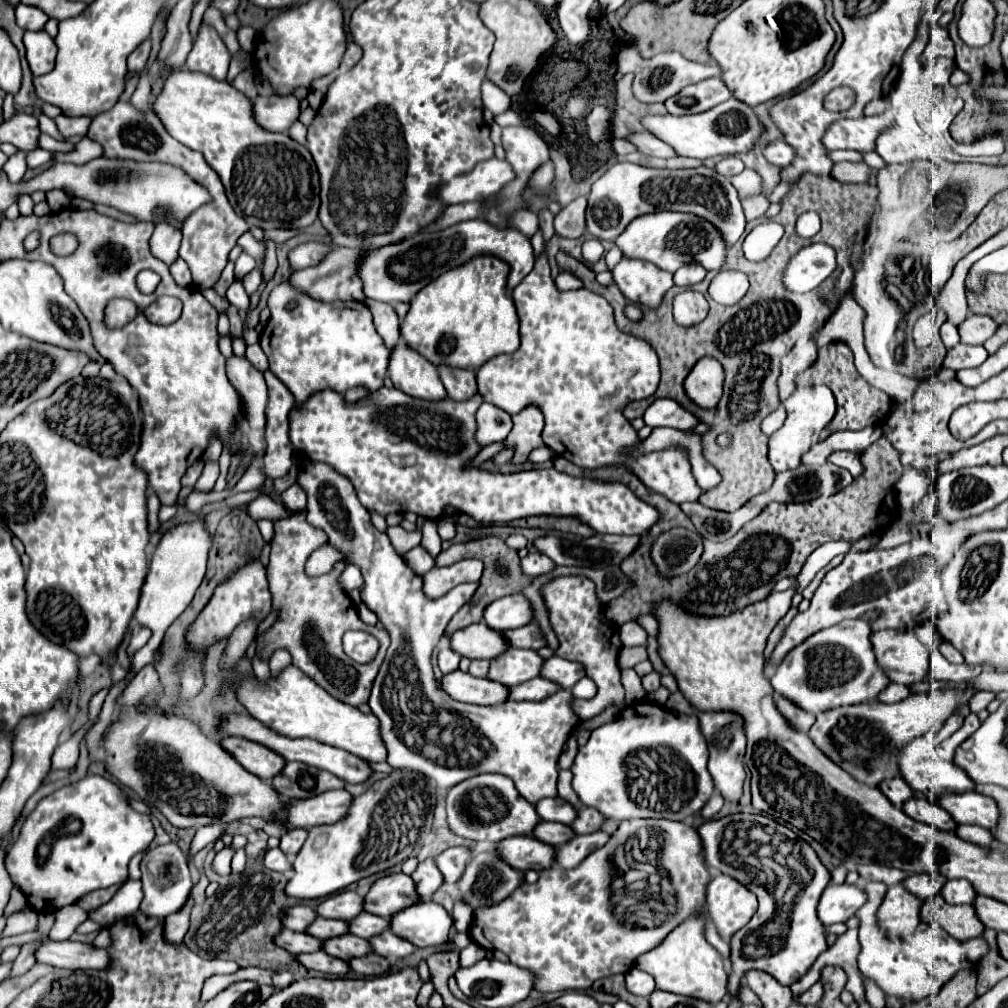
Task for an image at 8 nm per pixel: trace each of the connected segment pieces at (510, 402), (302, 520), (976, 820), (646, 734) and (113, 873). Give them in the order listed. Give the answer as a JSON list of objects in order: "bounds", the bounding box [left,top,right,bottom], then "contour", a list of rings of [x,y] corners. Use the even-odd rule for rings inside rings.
[{"bounds":[476,250,702,504],"contour":[[[546,250],[536,258],[536,266],[534,270],[512,290],[512,298],[516,302],[516,308],[518,308],[518,318],[520,318],[520,348],[514,352],[514,354],[502,354],[502,356],[494,356],[492,360],[488,360],[476,374],[478,378],[478,392],[484,396],[486,402],[502,408],[504,412],[508,414],[516,414],[520,412],[524,406],[528,404],[534,404],[540,406],[540,410],[544,410],[544,420],[546,420],[546,426],[544,426],[544,432],[542,432],[542,438],[544,438],[544,444],[548,448],[552,448],[556,454],[572,460],[576,466],[582,466],[582,468],[598,468],[598,466],[606,466],[606,464],[626,464],[632,468],[632,472],[646,484],[648,490],[652,492],[658,492],[662,496],[666,496],[668,500],[672,500],[674,504],[684,504],[684,502],[696,502],[700,496],[702,496],[702,490],[692,474],[692,466],[690,466],[690,460],[688,460],[688,452],[684,448],[668,448],[668,450],[662,450],[662,452],[652,452],[652,454],[646,454],[646,456],[640,456],[640,458],[630,458],[624,454],[624,448],[628,446],[634,446],[638,442],[638,436],[636,436],[636,430],[630,426],[630,422],[624,418],[622,410],[628,402],[632,400],[642,400],[642,398],[648,398],[656,392],[658,388],[658,360],[656,360],[656,354],[654,350],[640,338],[636,336],[630,336],[630,334],[624,334],[616,328],[614,324],[614,314],[612,314],[612,306],[598,294],[594,292],[560,292],[556,286],[554,286],[554,280],[550,276],[550,264],[548,264],[548,254]]]},{"bounds":[256,510,390,706],"contour":[[[298,510],[292,512],[288,518],[282,520],[274,520],[274,536],[270,540],[272,552],[270,552],[270,564],[268,564],[268,584],[270,584],[270,594],[272,594],[272,612],[276,612],[276,622],[258,636],[258,644],[256,644],[256,654],[262,660],[270,660],[270,656],[284,648],[290,652],[292,656],[292,666],[296,666],[298,670],[302,670],[308,678],[312,678],[318,686],[322,686],[324,690],[328,690],[334,698],[348,702],[352,706],[358,706],[362,702],[368,702],[370,696],[370,688],[372,688],[372,680],[378,674],[378,668],[384,660],[386,648],[390,644],[390,636],[386,630],[376,628],[376,626],[368,626],[364,624],[358,614],[356,614],[356,606],[354,602],[346,596],[346,592],[340,586],[340,574],[344,572],[344,566],[336,566],[328,576],[316,576],[316,578],[308,578],[304,572],[304,564],[308,560],[308,556],[318,548],[318,544],[324,544],[328,538],[324,536],[324,532],[312,524],[308,524],[306,520],[306,510]],[[348,630],[364,630],[372,636],[378,638],[380,642],[380,650],[378,650],[378,662],[370,662],[370,664],[358,664],[354,662],[350,656],[344,654],[342,650],[342,636]]]},{"bounds":[932,792,1000,830],"contour":[[[964,792],[952,796],[932,796],[932,800],[946,808],[958,824],[974,824],[986,830],[996,830],[1000,824],[1000,808],[990,796]]]},{"bounds":[570,700,714,822],"contour":[[[642,700],[642,702],[638,702],[638,704],[626,706],[626,708],[618,714],[618,718],[616,718],[614,722],[608,722],[608,724],[596,728],[596,730],[592,730],[590,740],[588,740],[584,746],[578,748],[578,754],[576,754],[576,758],[574,758],[574,764],[572,764],[570,772],[574,774],[574,778],[572,778],[572,788],[574,788],[574,792],[578,794],[580,802],[582,802],[584,806],[596,808],[596,810],[598,810],[602,816],[606,816],[606,818],[612,818],[612,820],[616,820],[616,822],[630,820],[630,818],[684,820],[684,818],[696,814],[696,812],[700,812],[702,806],[710,800],[710,796],[712,796],[712,792],[714,792],[714,780],[712,780],[712,776],[708,774],[706,764],[708,764],[708,748],[706,748],[706,740],[704,740],[704,736],[702,736],[702,732],[700,732],[700,724],[698,724],[698,720],[696,720],[696,714],[690,714],[690,716],[688,716],[688,714],[678,714],[678,712],[668,710],[668,708],[656,706],[656,704],[652,704],[650,700]]]},{"bounds":[6,774,152,912],"contour":[[[86,774],[82,780],[58,788],[38,802],[36,810],[26,818],[18,840],[8,852],[6,870],[34,910],[54,912],[62,906],[74,904],[78,898],[92,890],[124,882],[128,878],[128,862],[134,854],[144,852],[152,840],[152,820],[132,808],[128,792],[104,776]]]}]

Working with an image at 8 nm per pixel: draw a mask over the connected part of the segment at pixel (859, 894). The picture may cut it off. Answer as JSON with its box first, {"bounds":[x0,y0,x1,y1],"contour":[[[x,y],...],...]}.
{"bounds":[818,884,868,926],"contour":[[[830,884],[818,904],[818,918],[824,926],[846,922],[868,900],[868,894],[858,884]]]}

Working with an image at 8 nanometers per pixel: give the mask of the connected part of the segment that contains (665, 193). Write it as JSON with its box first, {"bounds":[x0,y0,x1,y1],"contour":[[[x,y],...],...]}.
{"bounds":[586,162,746,246],"contour":[[[618,162],[592,186],[586,210],[586,228],[598,240],[616,240],[636,216],[660,210],[692,212],[704,220],[712,220],[724,232],[728,246],[744,234],[746,226],[744,210],[734,210],[734,186],[730,178],[716,170],[706,166],[692,170],[656,170],[632,162]]]}

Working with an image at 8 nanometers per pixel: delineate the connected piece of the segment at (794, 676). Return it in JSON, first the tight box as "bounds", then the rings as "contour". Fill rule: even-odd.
{"bounds":[770,610,890,716],"contour":[[[872,610],[856,620],[846,620],[844,624],[812,634],[804,644],[788,652],[776,668],[776,674],[770,680],[774,692],[814,716],[832,708],[878,700],[880,692],[890,684],[870,642],[870,622],[878,616],[880,612]]]}

